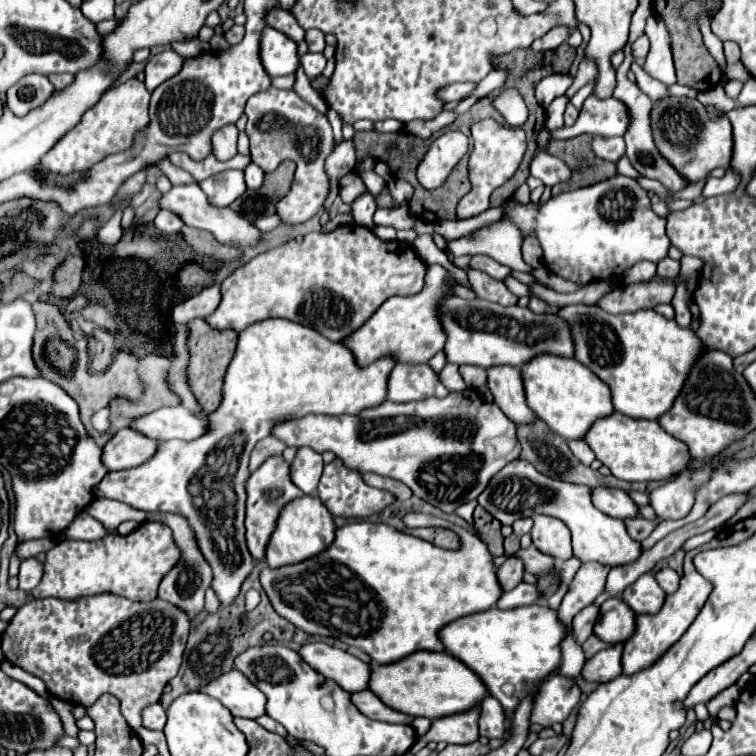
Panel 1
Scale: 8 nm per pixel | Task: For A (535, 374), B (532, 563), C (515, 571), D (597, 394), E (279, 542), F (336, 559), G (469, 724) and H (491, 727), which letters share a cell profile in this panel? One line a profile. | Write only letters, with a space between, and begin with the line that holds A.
A D
B
C
E
F
G
H

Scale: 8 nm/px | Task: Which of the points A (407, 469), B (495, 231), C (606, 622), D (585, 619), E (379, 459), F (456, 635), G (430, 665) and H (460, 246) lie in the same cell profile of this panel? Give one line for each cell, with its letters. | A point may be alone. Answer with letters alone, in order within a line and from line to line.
A E
B H
C
D
F
G

